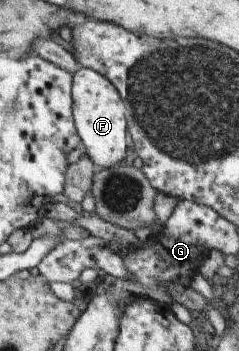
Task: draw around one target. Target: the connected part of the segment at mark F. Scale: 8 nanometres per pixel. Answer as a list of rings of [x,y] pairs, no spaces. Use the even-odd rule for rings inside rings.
[[[81,68],[72,75],[72,115],[81,138],[81,146],[91,157],[96,171],[113,167],[125,160],[127,120],[123,99],[113,83],[103,74]]]

